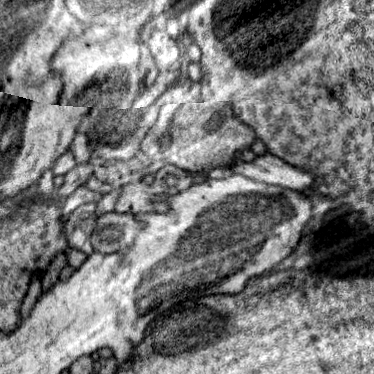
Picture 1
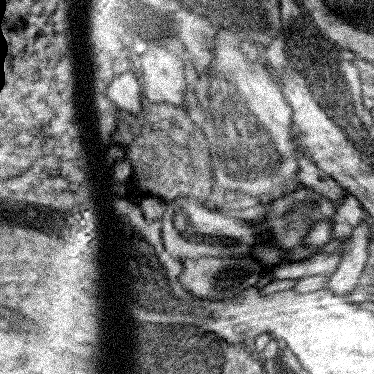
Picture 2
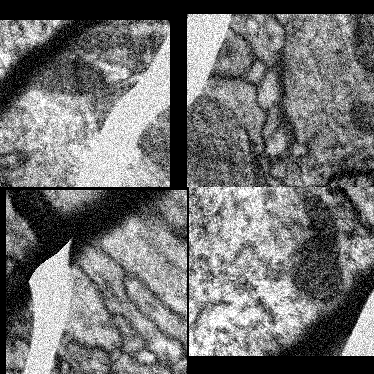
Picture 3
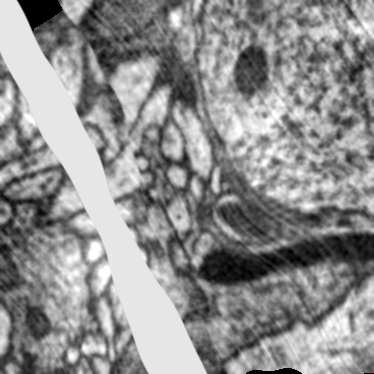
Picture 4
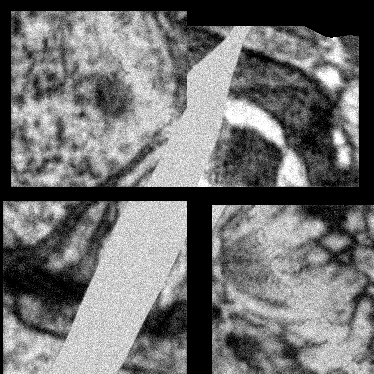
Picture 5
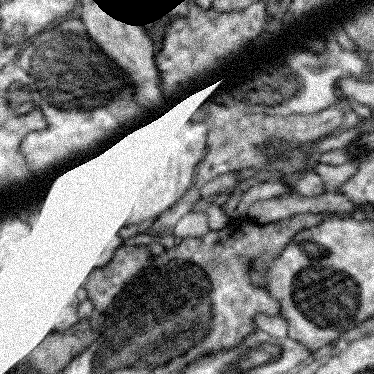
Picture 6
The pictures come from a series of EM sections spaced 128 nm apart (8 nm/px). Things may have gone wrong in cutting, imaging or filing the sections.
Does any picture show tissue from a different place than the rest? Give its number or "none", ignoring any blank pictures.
6

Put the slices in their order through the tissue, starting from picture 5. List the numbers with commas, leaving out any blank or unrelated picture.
5, 4, 3, 2, 1

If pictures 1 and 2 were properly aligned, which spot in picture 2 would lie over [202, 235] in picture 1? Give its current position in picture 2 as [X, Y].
[149, 273]

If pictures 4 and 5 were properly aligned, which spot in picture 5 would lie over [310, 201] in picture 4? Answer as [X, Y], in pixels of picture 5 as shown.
[37, 216]

